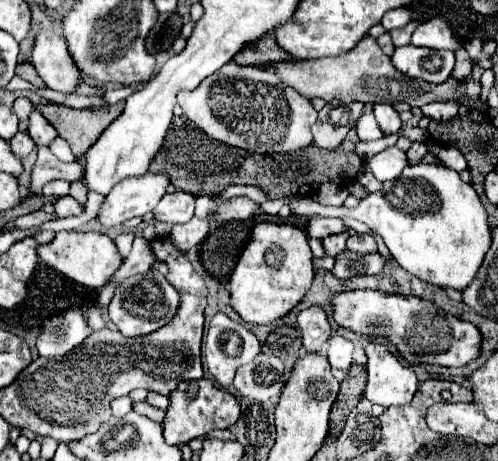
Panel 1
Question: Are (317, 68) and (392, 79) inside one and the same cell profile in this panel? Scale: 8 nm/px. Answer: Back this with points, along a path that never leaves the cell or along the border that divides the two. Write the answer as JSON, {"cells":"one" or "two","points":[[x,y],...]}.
{"cells":"one","points":[[356,67]]}

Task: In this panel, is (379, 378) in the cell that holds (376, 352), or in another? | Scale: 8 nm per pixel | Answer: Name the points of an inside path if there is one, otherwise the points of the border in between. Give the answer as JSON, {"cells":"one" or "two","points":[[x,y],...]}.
{"cells":"one","points":[[380,378]]}

